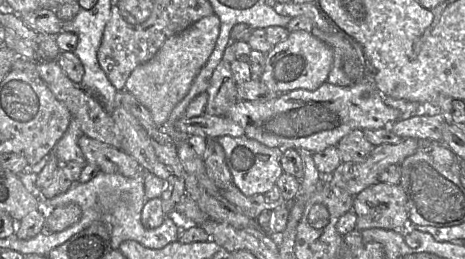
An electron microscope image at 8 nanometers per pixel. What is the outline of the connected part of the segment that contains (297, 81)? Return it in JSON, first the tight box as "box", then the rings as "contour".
{"box":[259,32,333,95],"contour":[[[290,32],[284,41],[266,53],[264,69],[259,80],[279,95],[297,89],[313,91],[327,81],[333,60],[332,48],[312,32]]]}

